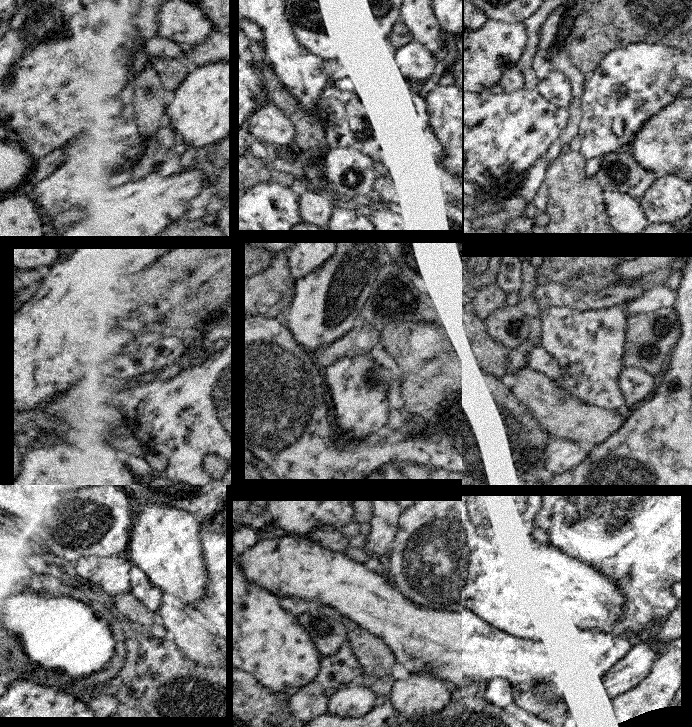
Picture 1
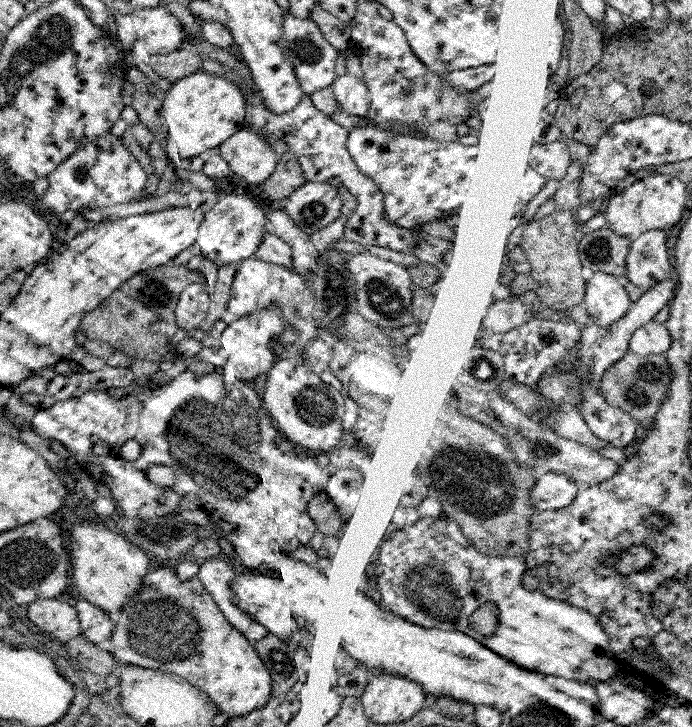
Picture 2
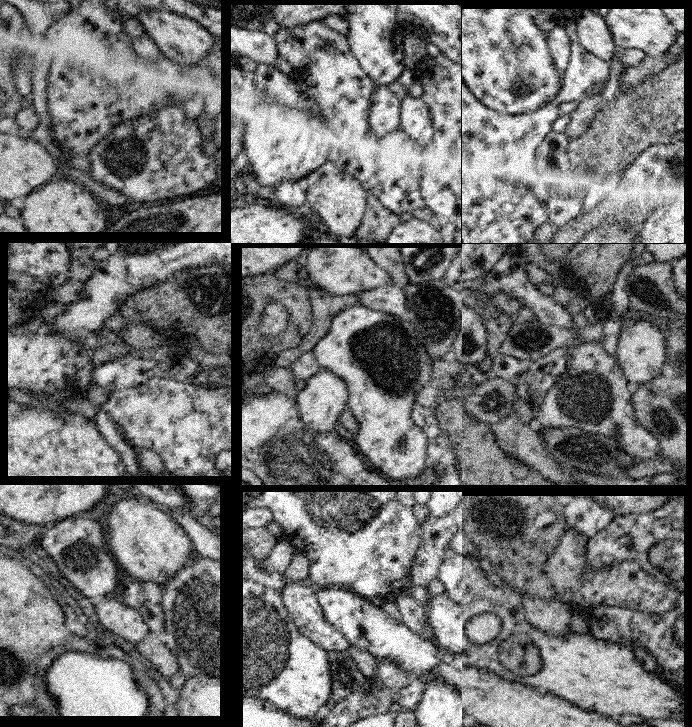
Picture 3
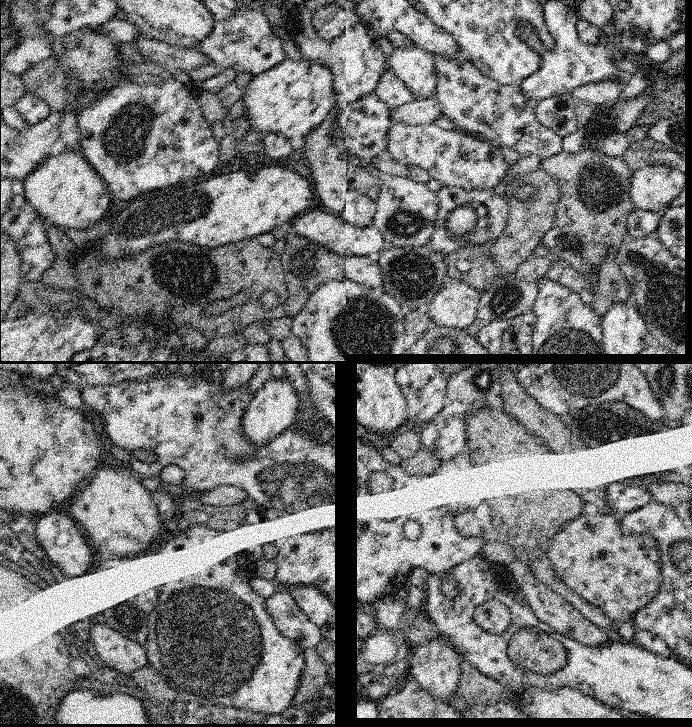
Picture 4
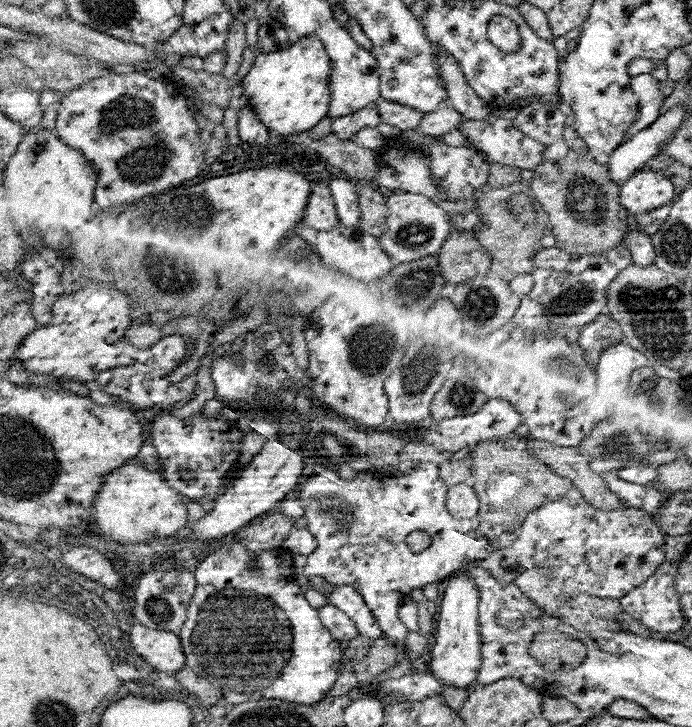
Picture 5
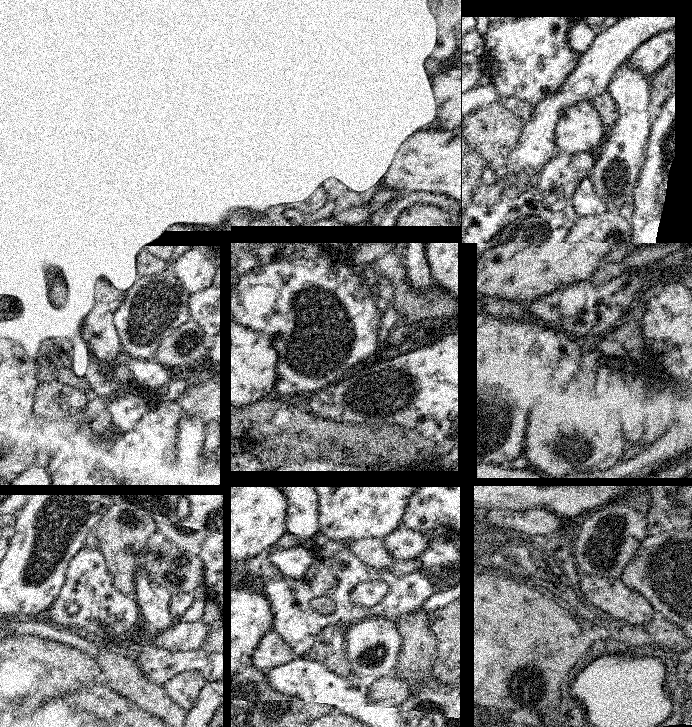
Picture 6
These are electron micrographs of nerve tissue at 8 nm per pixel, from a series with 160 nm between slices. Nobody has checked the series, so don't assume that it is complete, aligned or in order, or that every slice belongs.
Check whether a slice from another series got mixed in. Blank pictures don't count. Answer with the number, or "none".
none

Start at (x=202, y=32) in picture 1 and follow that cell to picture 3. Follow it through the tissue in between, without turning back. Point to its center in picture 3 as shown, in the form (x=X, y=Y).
(x=182, y=39)

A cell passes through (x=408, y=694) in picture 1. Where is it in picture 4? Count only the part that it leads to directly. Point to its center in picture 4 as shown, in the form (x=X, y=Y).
(x=436, y=666)

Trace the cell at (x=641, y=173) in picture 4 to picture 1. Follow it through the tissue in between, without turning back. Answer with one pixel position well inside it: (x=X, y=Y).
(x=674, y=141)

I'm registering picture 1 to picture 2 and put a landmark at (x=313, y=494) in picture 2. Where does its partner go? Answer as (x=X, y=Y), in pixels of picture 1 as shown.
(x=370, y=463)

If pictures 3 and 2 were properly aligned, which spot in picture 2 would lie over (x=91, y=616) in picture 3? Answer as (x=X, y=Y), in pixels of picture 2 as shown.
(x=30, y=618)

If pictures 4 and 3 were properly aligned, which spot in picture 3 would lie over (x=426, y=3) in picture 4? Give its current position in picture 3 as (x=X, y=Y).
(x=430, y=36)

